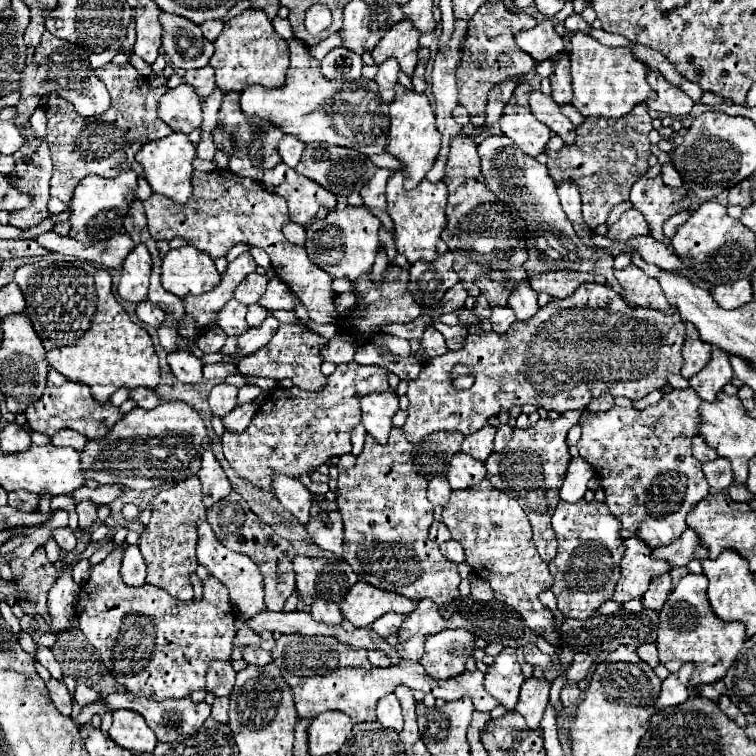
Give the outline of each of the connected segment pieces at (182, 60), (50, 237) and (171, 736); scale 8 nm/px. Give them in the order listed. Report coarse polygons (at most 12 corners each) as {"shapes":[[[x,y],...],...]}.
{"shapes":[[[160,12],[162,48],[176,68],[204,68],[214,52],[198,24]],[[54,230],[36,236],[48,250],[104,268],[120,268],[132,240],[118,234],[84,246]],[[128,692],[100,698],[142,714],[160,742],[196,732],[210,716],[206,702],[156,702]]]}

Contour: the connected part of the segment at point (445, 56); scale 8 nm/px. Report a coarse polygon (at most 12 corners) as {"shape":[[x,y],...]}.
{"shape":[[464,20],[434,56],[432,90],[442,150],[430,182],[444,178],[448,146],[462,132],[452,120],[456,102],[456,66],[466,38]]}

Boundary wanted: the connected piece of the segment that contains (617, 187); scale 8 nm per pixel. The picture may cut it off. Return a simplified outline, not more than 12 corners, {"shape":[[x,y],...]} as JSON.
{"shape":[[646,102],[586,118],[548,142],[556,184],[572,178],[592,230],[650,170]]}

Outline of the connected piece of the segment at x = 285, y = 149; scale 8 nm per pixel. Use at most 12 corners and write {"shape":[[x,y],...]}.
{"shape":[[296,136],[280,140],[280,156],[292,168],[306,144]]}

